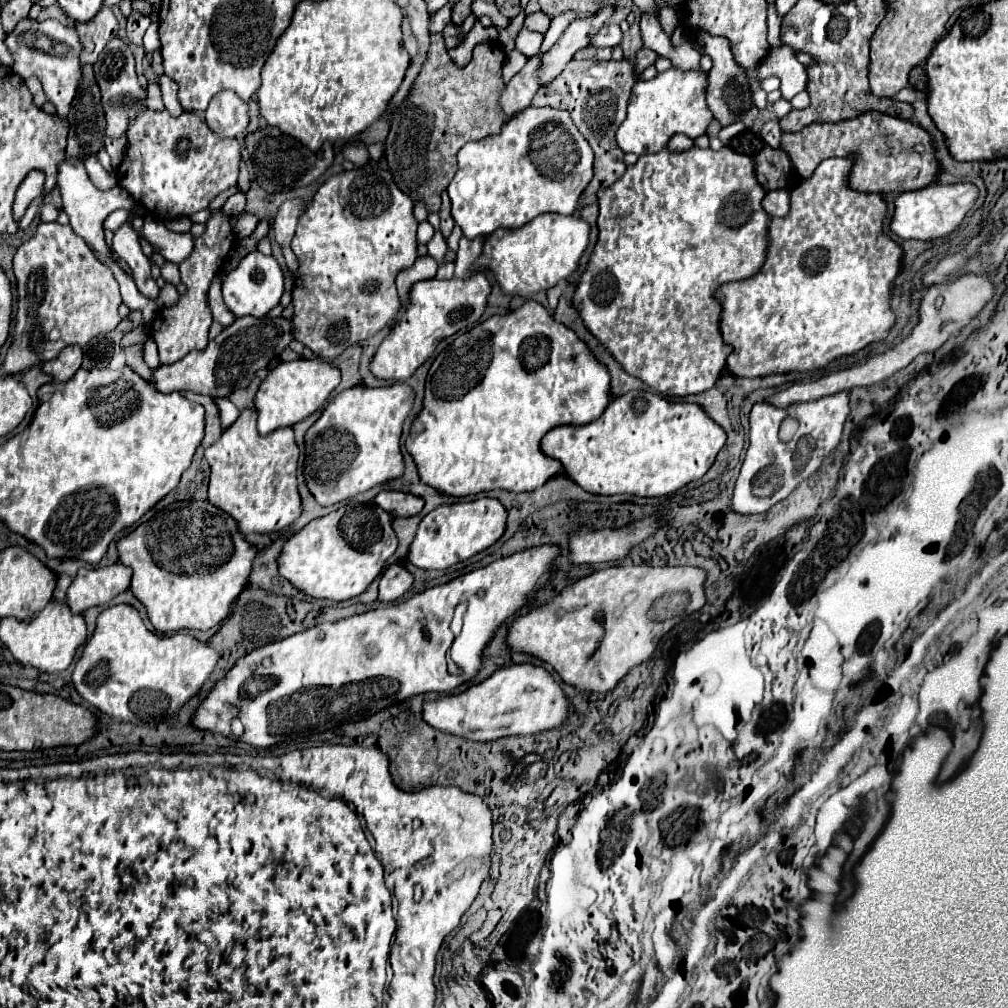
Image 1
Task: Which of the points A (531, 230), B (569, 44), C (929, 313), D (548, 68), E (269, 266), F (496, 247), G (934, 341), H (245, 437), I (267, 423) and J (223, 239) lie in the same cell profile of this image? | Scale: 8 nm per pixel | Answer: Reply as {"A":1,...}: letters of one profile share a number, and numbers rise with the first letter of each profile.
{"A":1,"B":2,"C":3,"D":2,"E":4,"F":1,"G":3,"H":5,"I":6,"J":7}

